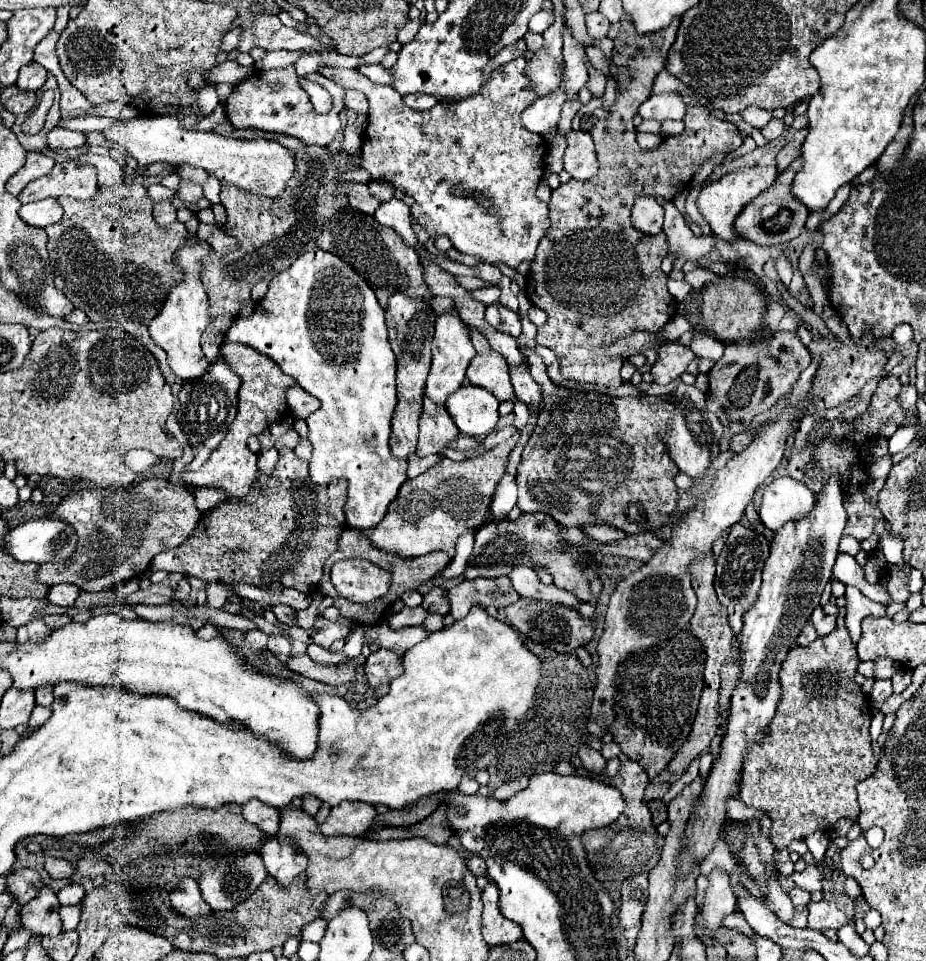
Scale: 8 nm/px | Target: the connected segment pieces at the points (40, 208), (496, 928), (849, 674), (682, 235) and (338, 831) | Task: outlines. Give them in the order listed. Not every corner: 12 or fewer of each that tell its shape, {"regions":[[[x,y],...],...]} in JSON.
{"regions":[[[57,199],[21,205],[19,217],[33,227],[47,227],[63,217]],[[495,883],[483,889],[483,937],[489,945],[523,939],[499,909]],[[847,629],[791,647],[739,799],[771,843],[859,815],[871,709]],[[665,201],[663,233],[669,251],[699,261],[715,247],[695,237],[673,201]],[[343,801],[319,825],[323,835],[361,837],[377,811],[369,803]]]}

